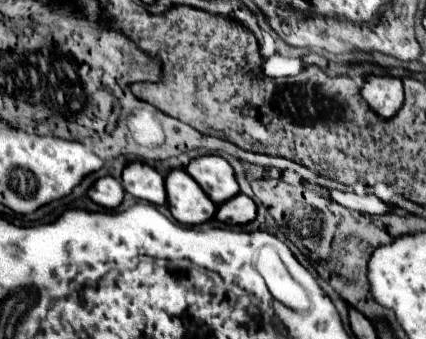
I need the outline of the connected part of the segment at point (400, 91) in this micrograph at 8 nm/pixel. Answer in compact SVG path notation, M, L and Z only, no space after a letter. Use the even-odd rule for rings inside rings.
M370 74L362 82L362 96L378 116L392 118L404 102L404 86L396 76Z

